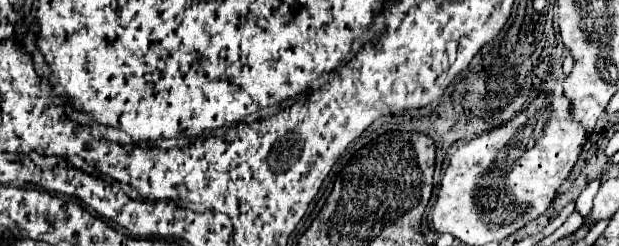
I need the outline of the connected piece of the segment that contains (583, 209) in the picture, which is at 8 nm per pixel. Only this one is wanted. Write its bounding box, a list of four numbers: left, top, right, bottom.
[575,176,601,219]

